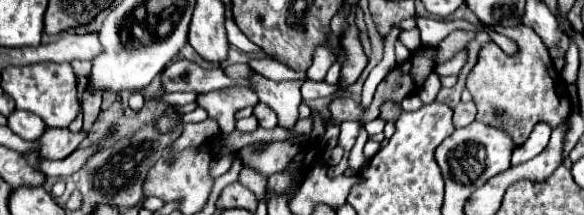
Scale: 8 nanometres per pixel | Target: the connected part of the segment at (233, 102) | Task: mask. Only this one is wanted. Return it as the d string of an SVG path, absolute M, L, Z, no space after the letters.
M230 86L228 90L216 90L208 94L198 94L196 104L208 112L220 124L222 134L230 134L234 130L234 114L246 106L256 106L258 96L246 86Z

